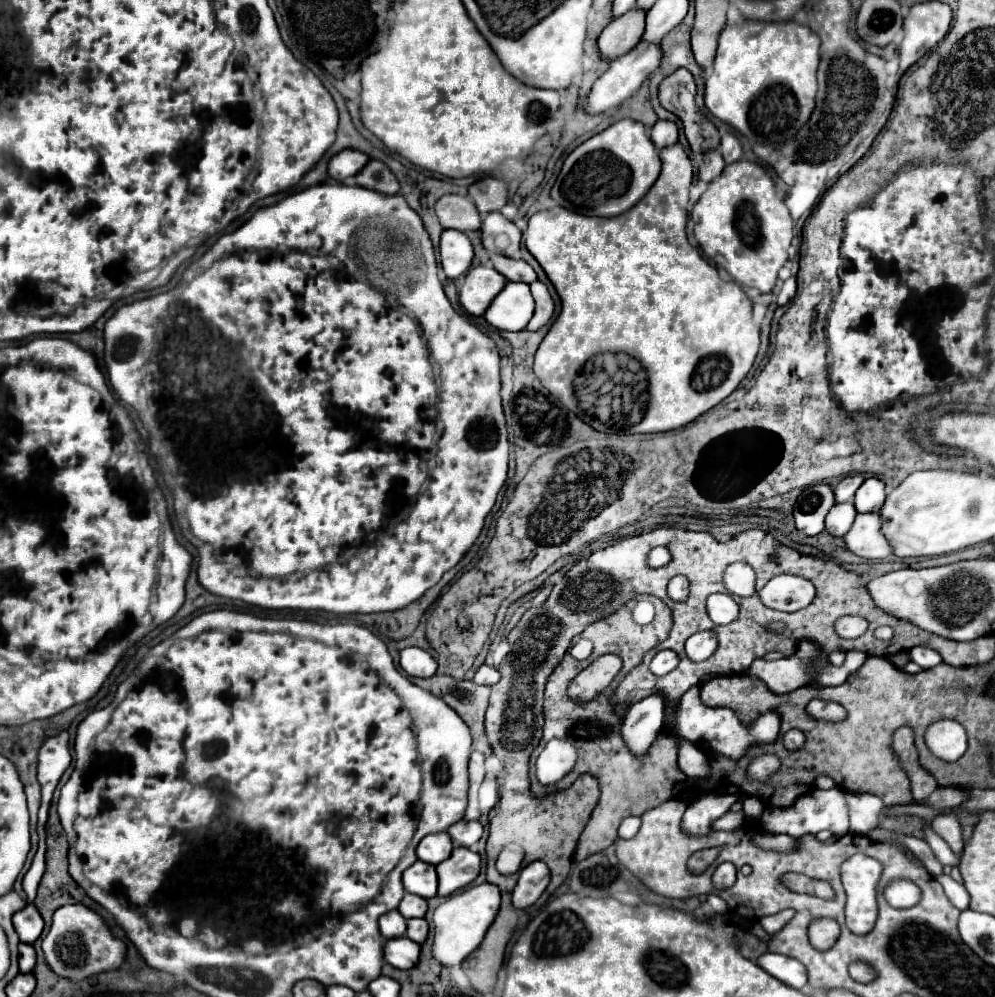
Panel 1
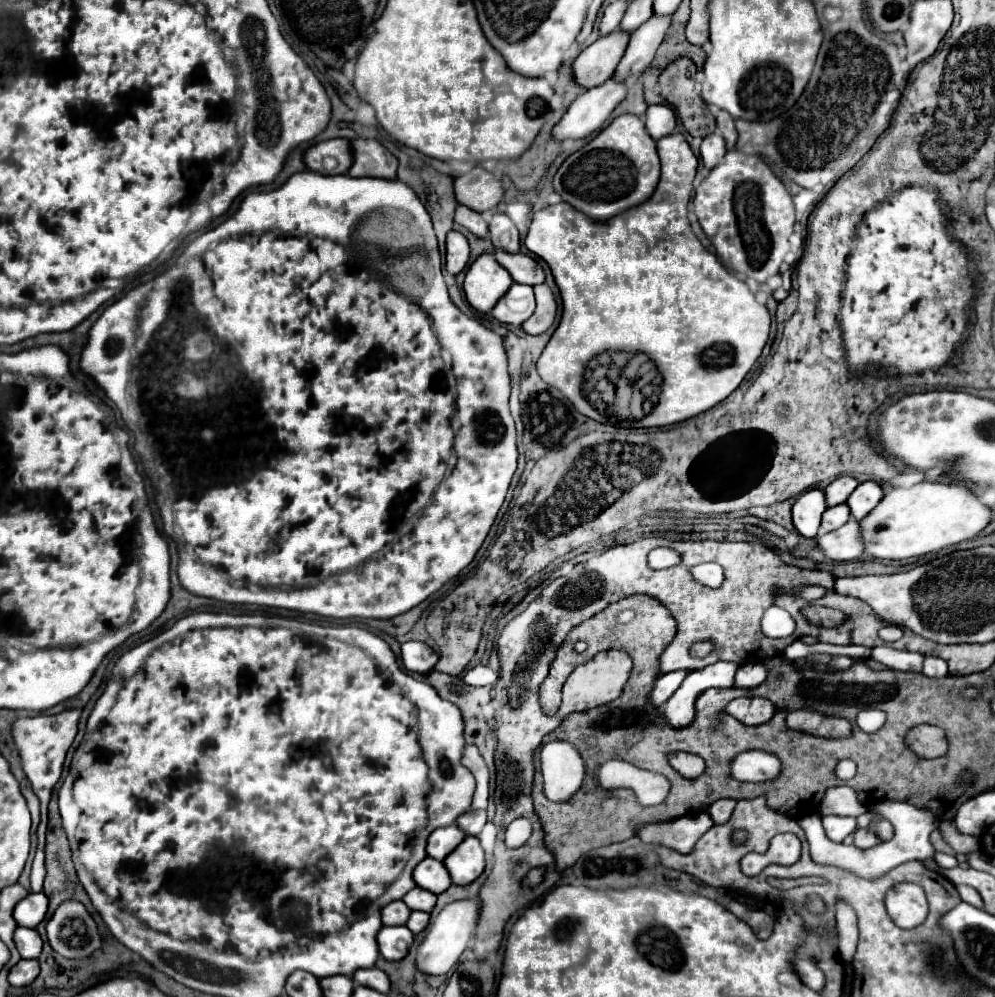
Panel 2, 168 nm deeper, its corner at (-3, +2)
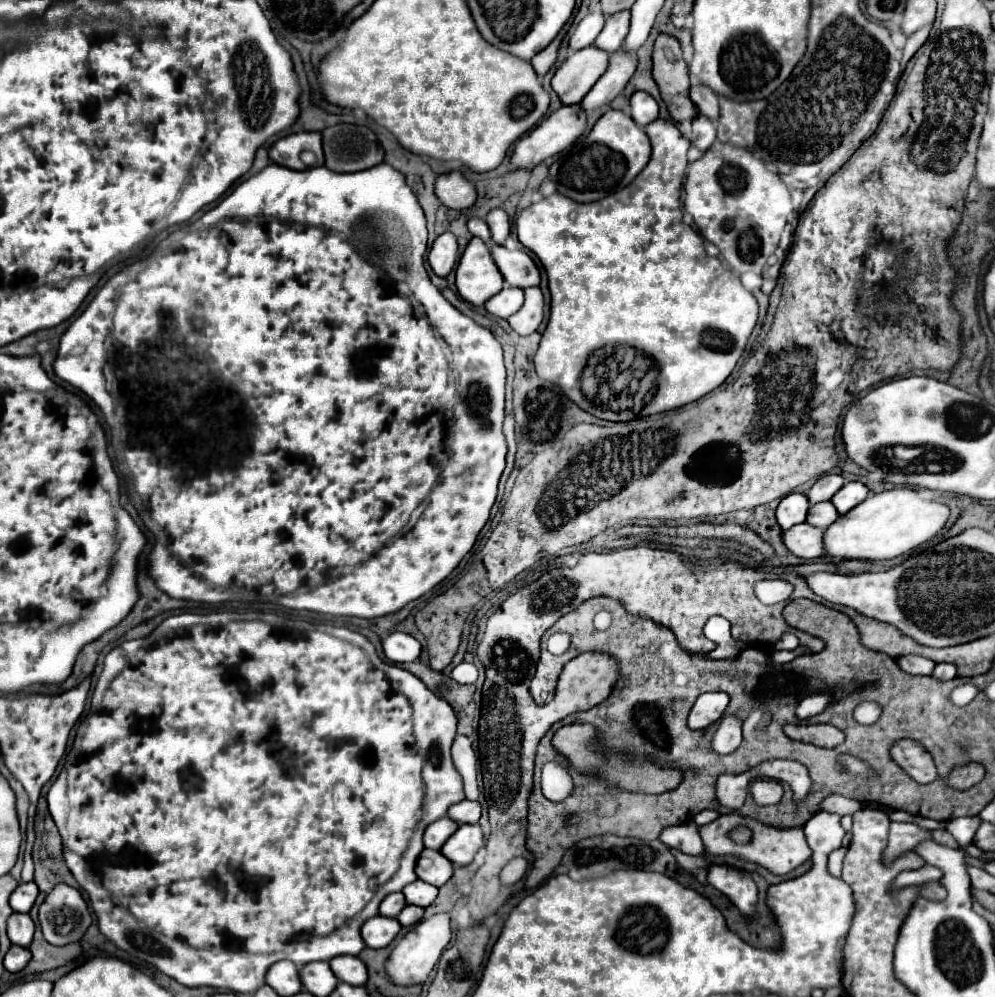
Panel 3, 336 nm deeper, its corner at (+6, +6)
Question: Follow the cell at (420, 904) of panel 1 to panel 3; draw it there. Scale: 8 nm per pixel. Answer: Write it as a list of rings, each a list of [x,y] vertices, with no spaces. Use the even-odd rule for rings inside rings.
[[[416,879],[414,883],[406,885],[406,887],[402,889],[402,893],[404,893],[404,897],[406,897],[406,901],[408,901],[410,905],[428,907],[428,905],[436,899],[438,889],[436,889],[434,885],[428,885],[428,883],[424,883],[424,881]]]

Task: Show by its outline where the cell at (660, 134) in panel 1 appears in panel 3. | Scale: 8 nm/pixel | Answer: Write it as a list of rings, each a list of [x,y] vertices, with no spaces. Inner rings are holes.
[[[642,91],[634,93],[630,97],[630,107],[632,107],[632,119],[642,127],[658,119],[658,103],[648,93],[642,93]]]

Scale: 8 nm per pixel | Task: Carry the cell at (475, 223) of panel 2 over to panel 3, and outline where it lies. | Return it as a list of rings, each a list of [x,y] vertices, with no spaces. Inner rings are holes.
[[[470,219],[470,221],[468,221],[468,231],[470,231],[474,237],[480,237],[482,241],[488,241],[488,239],[490,239],[488,225],[486,225],[486,221],[482,221],[482,219]]]

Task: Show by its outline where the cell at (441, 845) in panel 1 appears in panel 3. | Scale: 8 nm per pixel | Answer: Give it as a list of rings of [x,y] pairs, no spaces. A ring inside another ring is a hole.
[[[442,817],[430,823],[424,831],[424,847],[438,851],[444,845],[444,841],[448,841],[450,835],[454,835],[456,829],[458,829],[458,823],[452,821],[450,817]]]

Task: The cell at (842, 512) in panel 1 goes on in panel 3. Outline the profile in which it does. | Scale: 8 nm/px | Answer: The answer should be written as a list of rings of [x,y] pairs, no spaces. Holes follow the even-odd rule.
[[[822,501],[818,505],[810,505],[808,509],[808,517],[806,521],[814,527],[820,529],[828,529],[828,525],[832,525],[838,519],[838,511],[834,509],[834,505],[830,501]]]

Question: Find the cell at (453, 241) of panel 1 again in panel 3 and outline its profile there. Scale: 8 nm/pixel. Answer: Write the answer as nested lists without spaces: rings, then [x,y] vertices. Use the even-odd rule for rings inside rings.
[[[442,233],[430,249],[428,263],[430,263],[430,267],[434,269],[436,275],[446,277],[456,263],[456,253],[458,253],[456,237],[452,233]]]

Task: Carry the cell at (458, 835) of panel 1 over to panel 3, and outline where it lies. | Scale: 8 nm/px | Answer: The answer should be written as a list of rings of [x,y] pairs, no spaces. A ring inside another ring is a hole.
[[[468,799],[456,803],[456,805],[452,805],[452,807],[448,809],[448,817],[454,819],[458,825],[478,823],[480,813],[482,813],[480,803],[478,803],[478,801],[468,801]]]

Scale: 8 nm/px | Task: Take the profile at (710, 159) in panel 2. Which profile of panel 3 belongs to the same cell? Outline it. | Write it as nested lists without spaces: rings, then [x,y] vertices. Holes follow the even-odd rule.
[[[698,115],[694,121],[692,121],[692,137],[690,141],[704,153],[712,147],[712,143],[716,141],[716,127],[714,123],[704,117],[704,115]]]

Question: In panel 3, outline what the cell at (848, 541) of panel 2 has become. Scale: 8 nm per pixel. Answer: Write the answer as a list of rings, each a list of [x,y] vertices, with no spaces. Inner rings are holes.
[[[800,523],[800,525],[794,525],[792,529],[784,531],[782,537],[784,537],[784,545],[798,557],[804,557],[804,559],[818,559],[824,555],[824,549],[822,549],[822,529],[818,527],[812,527],[808,523]]]

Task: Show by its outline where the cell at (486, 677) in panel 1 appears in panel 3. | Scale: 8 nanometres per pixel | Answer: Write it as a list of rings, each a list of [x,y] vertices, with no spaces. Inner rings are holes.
[[[460,663],[458,667],[454,667],[452,671],[452,679],[458,683],[474,683],[478,677],[478,669],[474,663]]]

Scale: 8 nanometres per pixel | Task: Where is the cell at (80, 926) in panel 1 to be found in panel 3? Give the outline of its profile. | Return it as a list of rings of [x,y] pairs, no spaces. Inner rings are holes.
[[[66,883],[56,885],[40,905],[40,927],[52,945],[78,943],[90,923],[92,917],[80,891]]]

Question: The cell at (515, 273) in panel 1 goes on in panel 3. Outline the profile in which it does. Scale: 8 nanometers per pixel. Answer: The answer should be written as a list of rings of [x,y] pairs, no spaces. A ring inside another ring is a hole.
[[[492,245],[492,257],[504,275],[506,283],[512,287],[534,287],[540,283],[540,271],[536,263],[524,251],[508,251],[502,245]]]

